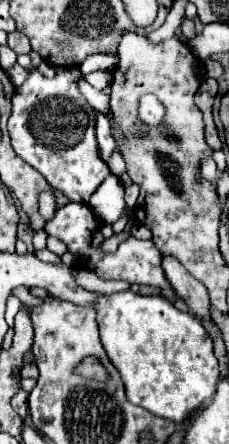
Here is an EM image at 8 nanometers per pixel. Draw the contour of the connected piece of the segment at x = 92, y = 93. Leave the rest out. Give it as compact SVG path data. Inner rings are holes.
M87 81L81 83L81 93L85 95L85 99L89 99L89 105L91 105L93 109L97 109L99 113L103 113L105 117L109 115L109 95L107 95L107 93L97 91L95 87L87 85Z

